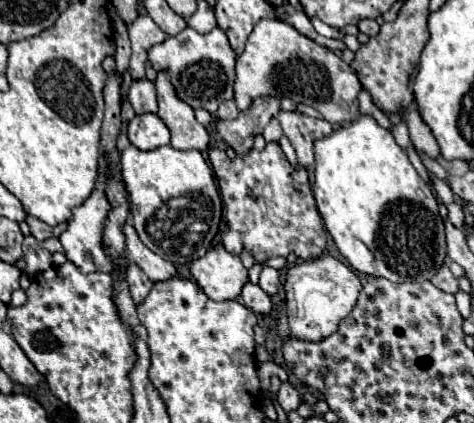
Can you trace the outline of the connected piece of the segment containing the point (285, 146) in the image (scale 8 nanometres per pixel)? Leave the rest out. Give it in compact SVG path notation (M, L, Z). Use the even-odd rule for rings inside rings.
M285 135L281 137L279 144L291 166L293 166L293 168L299 168L296 152Z

